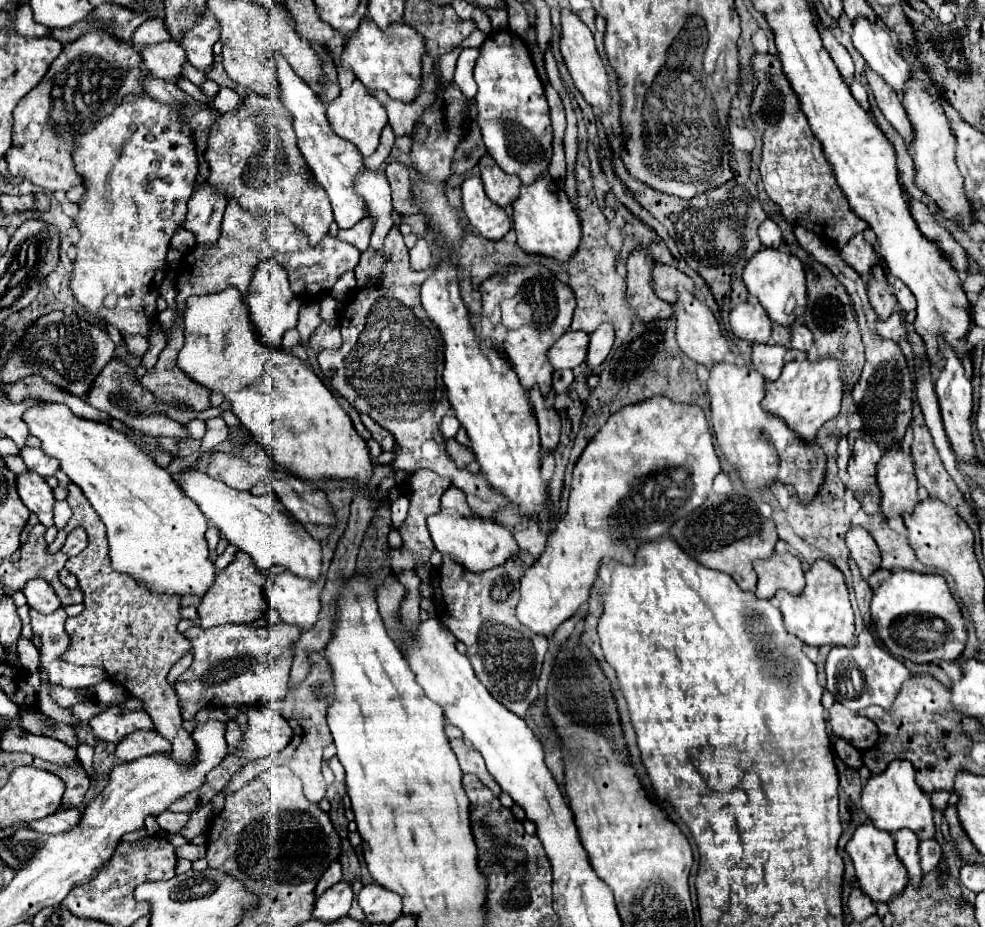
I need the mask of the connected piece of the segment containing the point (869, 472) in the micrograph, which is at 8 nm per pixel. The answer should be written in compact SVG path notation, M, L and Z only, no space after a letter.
M849 432L847 438L853 448L847 468L847 490L853 492L867 514L875 514L881 508L881 490L877 486L875 466L883 452L865 432Z

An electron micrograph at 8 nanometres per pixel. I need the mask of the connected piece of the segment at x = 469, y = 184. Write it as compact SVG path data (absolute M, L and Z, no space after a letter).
M477 176L467 178L461 184L461 190L463 212L471 226L475 226L477 232L487 240L501 240L511 230L511 220L505 214L505 210L487 198L483 184Z

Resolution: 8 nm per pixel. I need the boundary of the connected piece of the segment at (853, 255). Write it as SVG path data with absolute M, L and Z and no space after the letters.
M863 234L853 236L853 240L849 240L849 244L841 248L841 256L859 274L871 272L873 264L877 262L875 248L863 238Z

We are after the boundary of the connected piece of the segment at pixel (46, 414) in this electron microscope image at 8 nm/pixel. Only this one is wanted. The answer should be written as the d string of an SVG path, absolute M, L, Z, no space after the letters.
M41 402L25 412L25 422L41 440L43 452L61 462L61 470L83 490L107 526L109 558L117 572L133 576L151 592L203 596L209 590L215 566L207 560L207 518L165 468L129 444L121 432L75 416L65 404Z

